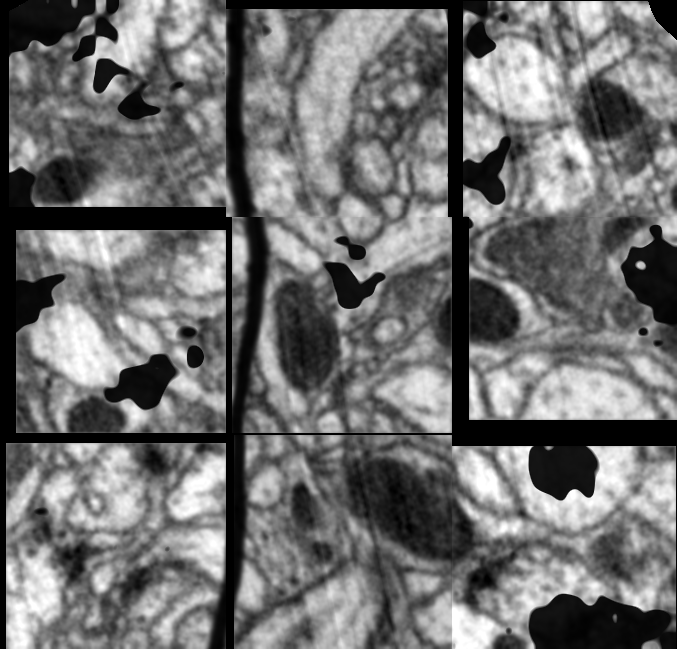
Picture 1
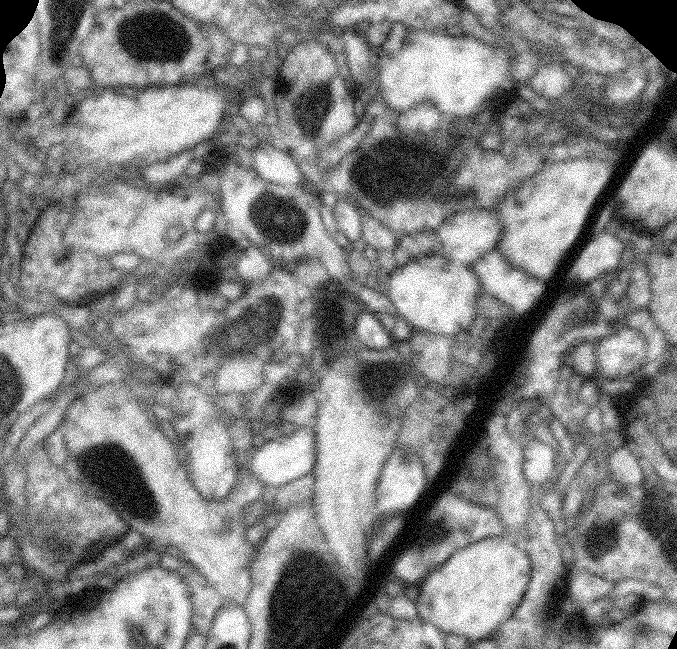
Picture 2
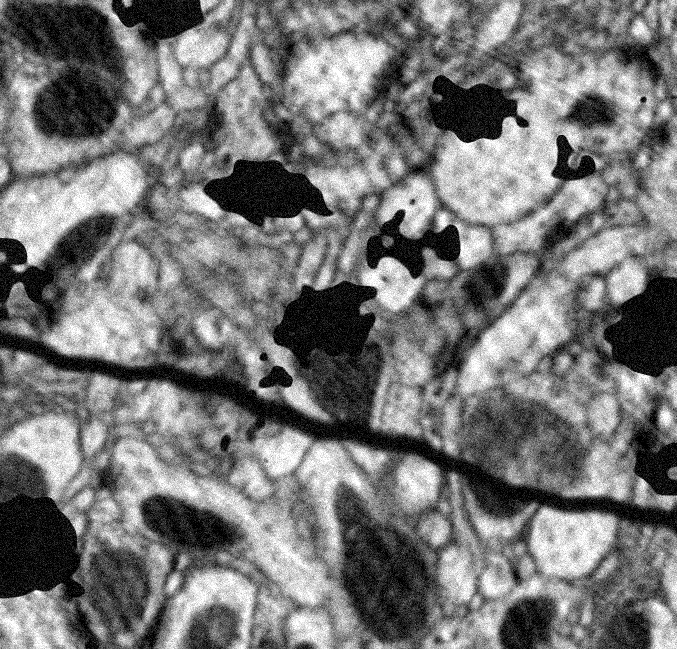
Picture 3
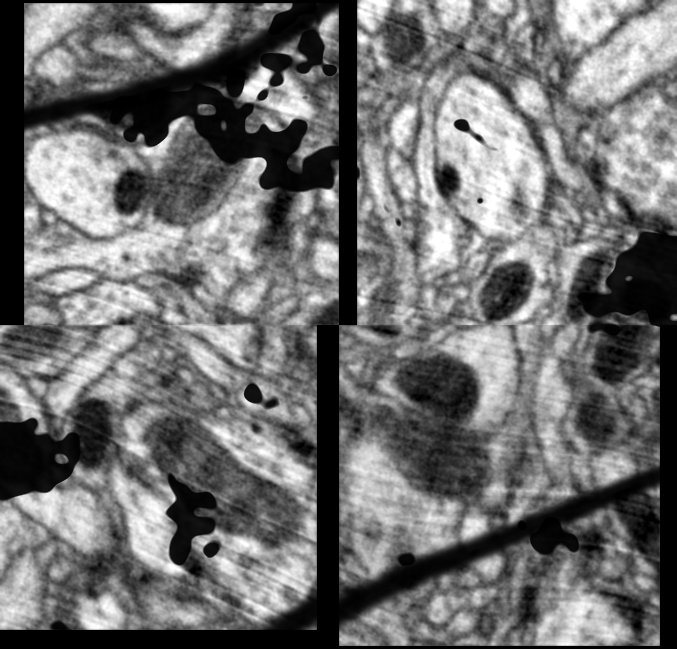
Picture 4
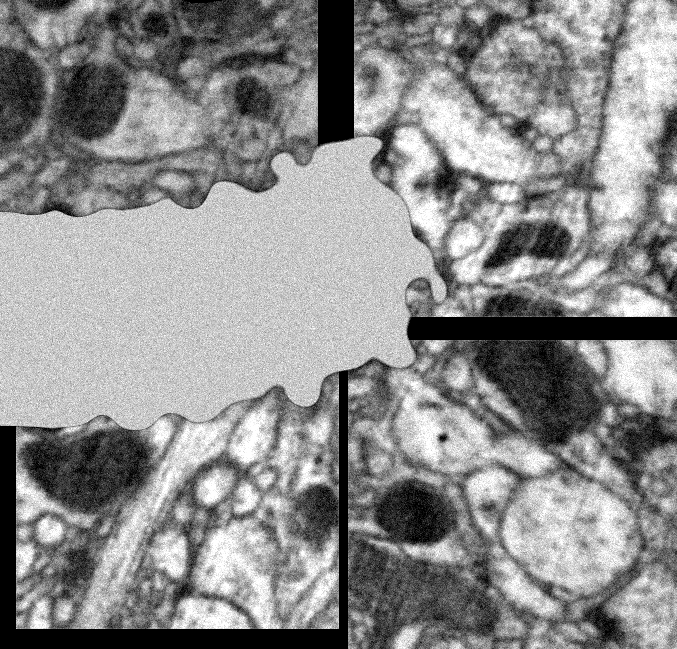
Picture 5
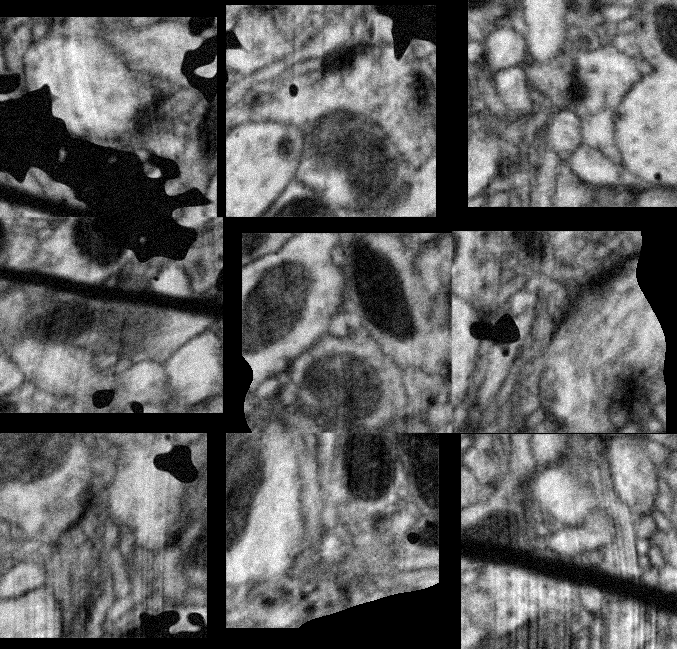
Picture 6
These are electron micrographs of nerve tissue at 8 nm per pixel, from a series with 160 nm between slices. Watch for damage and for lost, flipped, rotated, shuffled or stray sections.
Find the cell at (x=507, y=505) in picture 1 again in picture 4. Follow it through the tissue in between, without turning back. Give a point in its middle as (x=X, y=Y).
(x=454, y=7)

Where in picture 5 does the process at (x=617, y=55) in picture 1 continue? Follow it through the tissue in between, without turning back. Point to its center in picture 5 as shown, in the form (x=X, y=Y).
(x=240, y=559)

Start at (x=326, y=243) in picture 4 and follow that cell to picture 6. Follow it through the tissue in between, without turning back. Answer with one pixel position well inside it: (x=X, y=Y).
(x=504, y=48)

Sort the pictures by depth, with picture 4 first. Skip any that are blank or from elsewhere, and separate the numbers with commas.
4, 6, 3, 2, 5, 1

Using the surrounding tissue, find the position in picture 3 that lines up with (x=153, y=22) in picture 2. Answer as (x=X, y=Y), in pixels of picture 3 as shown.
(x=77, y=86)

